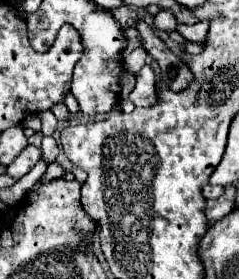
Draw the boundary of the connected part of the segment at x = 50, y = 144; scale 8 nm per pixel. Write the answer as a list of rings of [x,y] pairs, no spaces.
[[[43,137],[43,145],[41,145],[41,151],[43,151],[43,161],[47,163],[53,163],[59,155],[59,147],[57,147],[57,141],[53,137]]]

